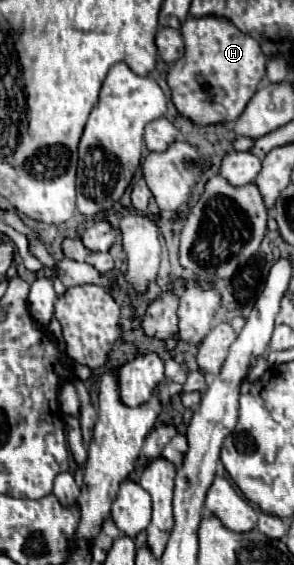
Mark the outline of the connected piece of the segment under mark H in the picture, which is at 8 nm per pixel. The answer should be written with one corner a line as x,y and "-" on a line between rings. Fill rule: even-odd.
189,17
181,25
181,35
187,53
167,73
173,105
185,119
201,127
237,121
267,71
267,57
259,43
251,35
241,33
229,21
217,17
-
217,85
221,95
215,93

